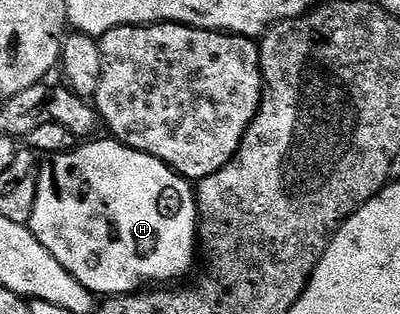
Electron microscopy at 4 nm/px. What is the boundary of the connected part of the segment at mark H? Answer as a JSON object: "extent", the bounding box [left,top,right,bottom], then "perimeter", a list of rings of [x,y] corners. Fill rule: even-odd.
{"extent":[31,137,198,297],"perimeter":[[[111,137],[105,139],[97,138],[95,141],[88,141],[75,149],[62,154],[51,156],[48,163],[39,168],[38,189],[34,201],[34,213],[32,214],[31,229],[46,245],[50,254],[62,264],[76,280],[83,285],[87,291],[91,291],[96,297],[115,297],[117,295],[130,295],[147,288],[149,285],[164,285],[167,279],[180,279],[192,267],[192,258],[198,255],[198,216],[196,213],[196,196],[194,187],[184,176],[176,174],[171,167],[162,161],[158,161],[153,155],[147,155],[141,151],[135,151],[130,146],[117,143]]]}

